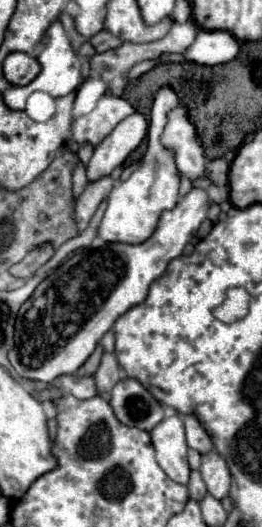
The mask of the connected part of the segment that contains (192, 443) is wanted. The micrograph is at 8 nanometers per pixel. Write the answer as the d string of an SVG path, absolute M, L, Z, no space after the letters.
M186 415L184 417L184 425L186 425L186 441L188 447L200 451L200 453L210 453L214 451L214 445L210 441L210 435L202 429L200 421L194 415Z

